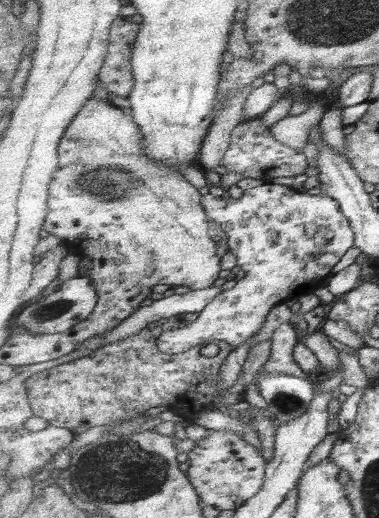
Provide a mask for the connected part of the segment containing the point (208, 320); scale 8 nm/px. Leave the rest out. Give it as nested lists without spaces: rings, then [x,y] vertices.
[[[265,181],[256,188],[246,190],[239,198],[223,198],[207,194],[202,198],[203,206],[209,218],[219,223],[226,233],[229,251],[236,254],[238,266],[246,274],[237,281],[234,287],[221,291],[199,316],[183,328],[173,328],[159,338],[159,347],[165,354],[187,352],[205,343],[224,340],[233,348],[239,349],[263,327],[267,314],[277,306],[301,294],[315,292],[315,288],[326,283],[335,264],[356,246],[356,232],[349,219],[340,209],[340,202],[325,194],[311,196],[301,194],[289,186],[272,184]]]

